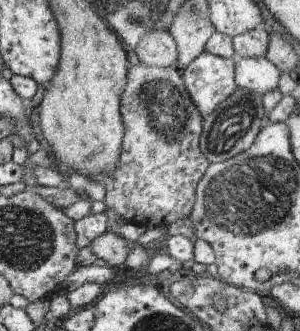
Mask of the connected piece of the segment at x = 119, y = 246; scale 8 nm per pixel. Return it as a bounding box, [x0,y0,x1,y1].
[89,231,139,269]

